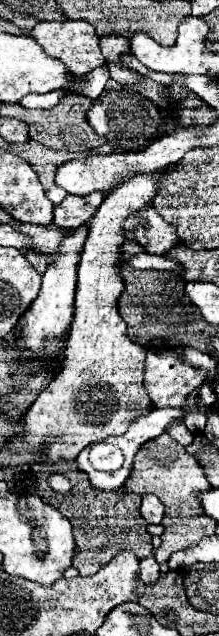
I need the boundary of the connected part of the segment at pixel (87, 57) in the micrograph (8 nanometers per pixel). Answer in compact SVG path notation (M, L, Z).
M63 20L63 22L41 22L33 28L31 32L35 36L35 40L41 44L41 48L49 54L55 56L57 60L61 60L65 64L65 68L69 68L69 72L73 72L73 76L85 76L89 74L93 68L103 66L105 58L101 54L99 48L99 34L97 30L85 22L85 20Z

